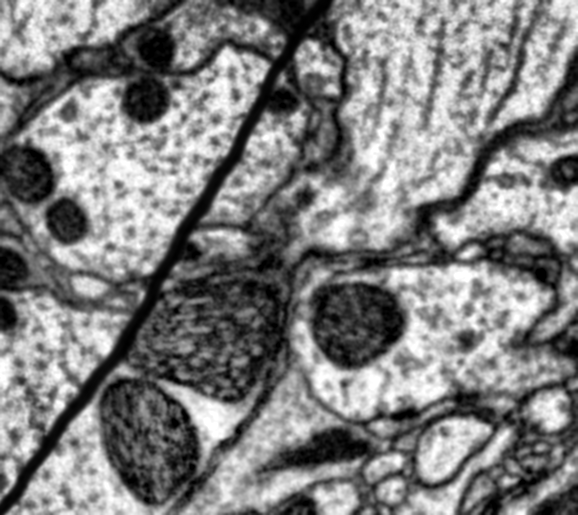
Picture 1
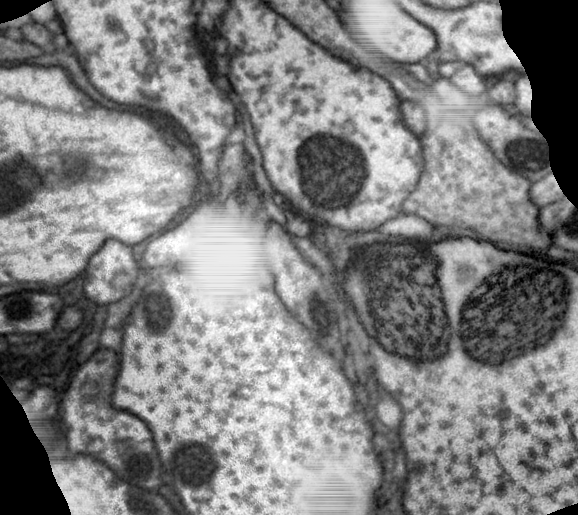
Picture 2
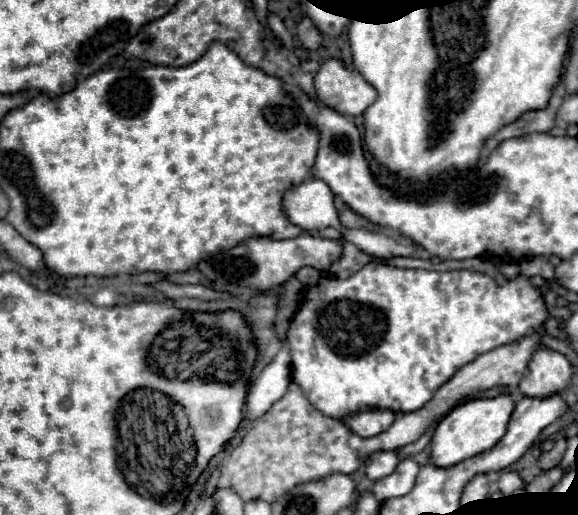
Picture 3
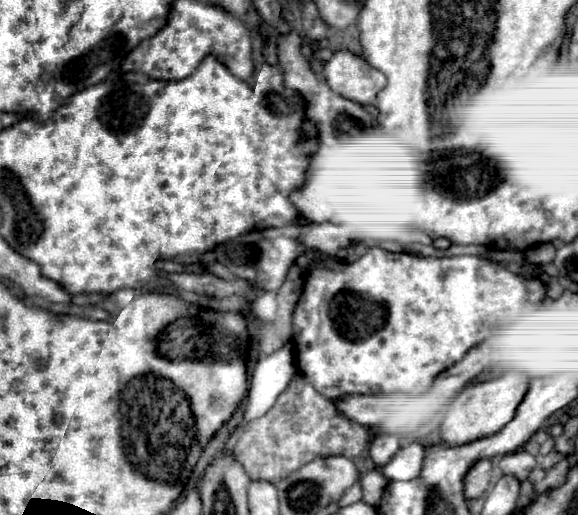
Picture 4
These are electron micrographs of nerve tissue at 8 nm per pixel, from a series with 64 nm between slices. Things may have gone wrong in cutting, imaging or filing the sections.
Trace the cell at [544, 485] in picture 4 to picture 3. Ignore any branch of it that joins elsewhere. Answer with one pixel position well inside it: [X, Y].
[541, 486]

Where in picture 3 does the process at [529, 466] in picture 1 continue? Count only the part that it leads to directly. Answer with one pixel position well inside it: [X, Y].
[552, 460]

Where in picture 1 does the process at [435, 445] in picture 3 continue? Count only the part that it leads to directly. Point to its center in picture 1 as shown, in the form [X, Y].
[443, 447]

